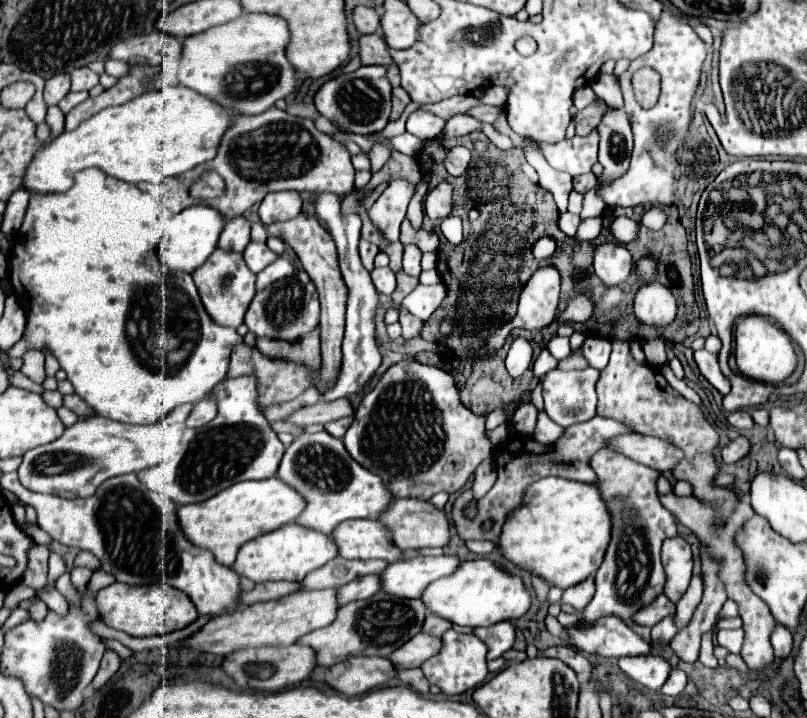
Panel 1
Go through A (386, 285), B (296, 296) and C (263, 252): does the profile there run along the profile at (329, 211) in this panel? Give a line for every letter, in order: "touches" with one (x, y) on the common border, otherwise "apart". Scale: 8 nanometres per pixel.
A: touches (373, 283)
B: apart
C: apart

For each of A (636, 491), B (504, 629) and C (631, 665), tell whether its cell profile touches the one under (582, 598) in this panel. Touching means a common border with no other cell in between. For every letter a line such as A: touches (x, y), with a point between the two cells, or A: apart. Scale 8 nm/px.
A: touches (592, 596)
B: apart
C: apart

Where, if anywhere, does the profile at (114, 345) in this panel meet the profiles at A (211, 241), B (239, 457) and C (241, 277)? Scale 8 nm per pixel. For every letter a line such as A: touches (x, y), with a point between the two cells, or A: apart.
A: touches (159, 257)
B: touches (217, 407)
C: touches (205, 307)

